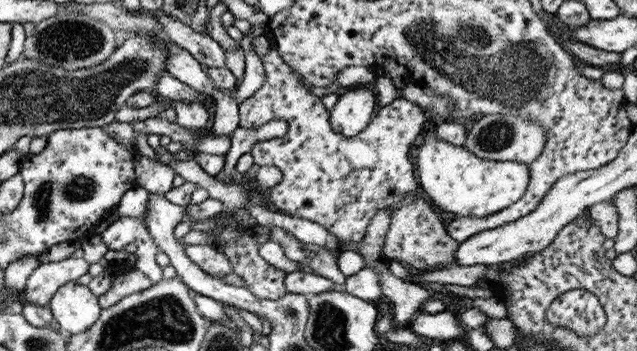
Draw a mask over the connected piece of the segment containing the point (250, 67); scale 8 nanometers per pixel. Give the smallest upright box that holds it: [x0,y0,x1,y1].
[233,33,264,105]

